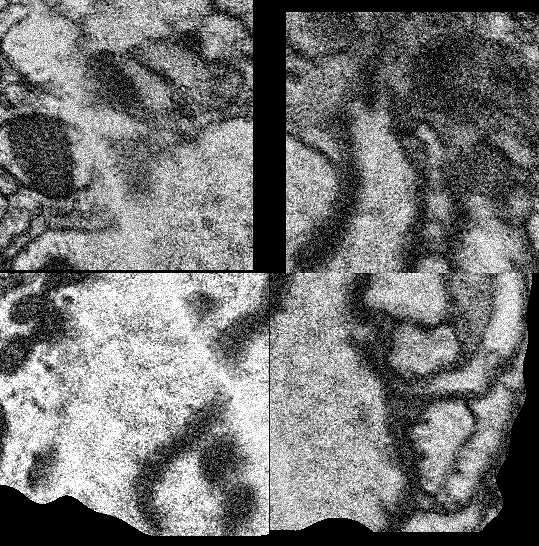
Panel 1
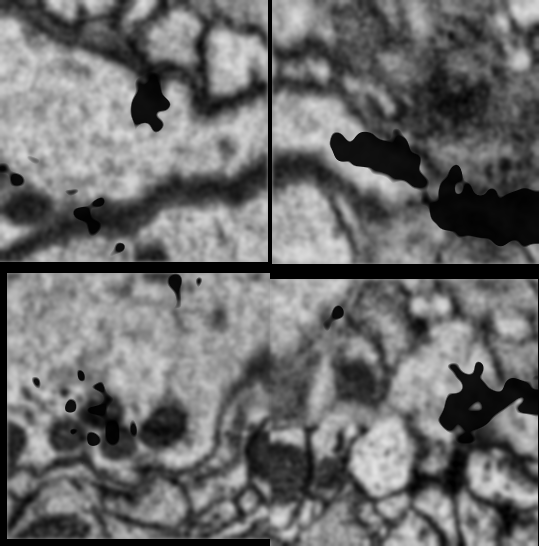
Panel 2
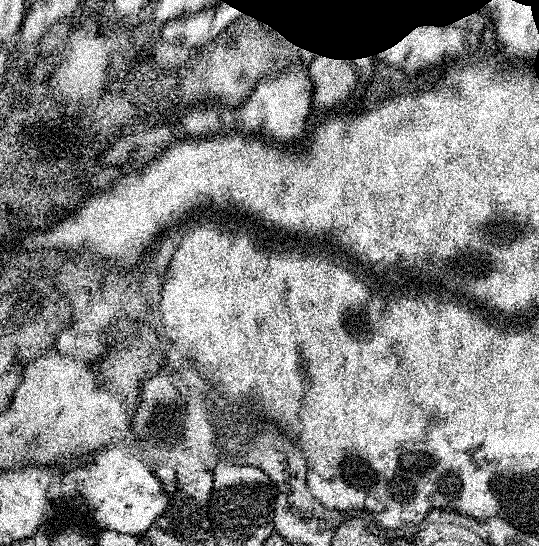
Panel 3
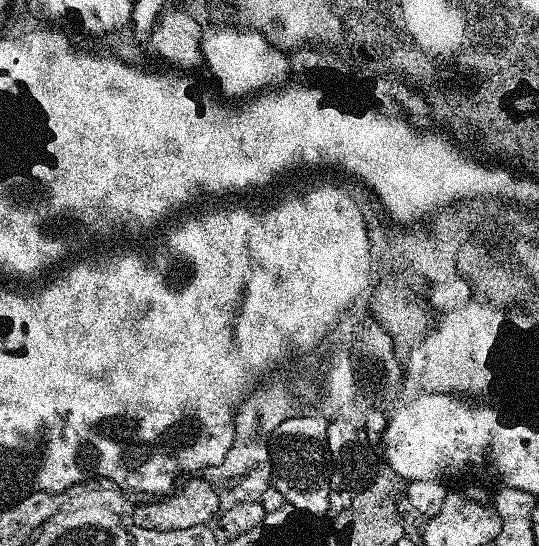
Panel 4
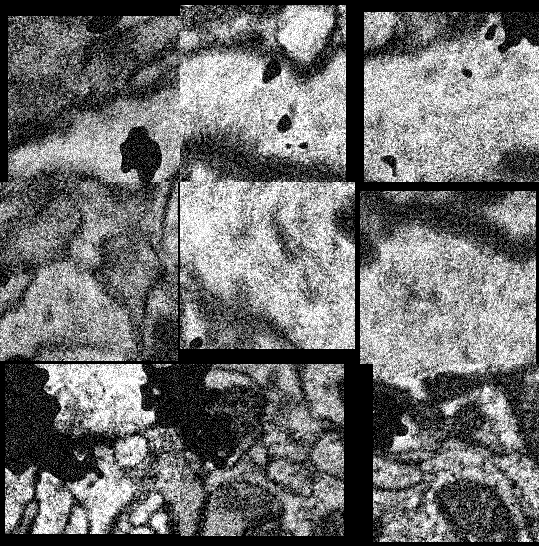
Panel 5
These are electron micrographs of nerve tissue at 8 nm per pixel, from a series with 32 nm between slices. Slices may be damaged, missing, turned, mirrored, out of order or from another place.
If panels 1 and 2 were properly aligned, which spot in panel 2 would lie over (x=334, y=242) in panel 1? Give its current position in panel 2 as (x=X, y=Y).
(x=258, y=165)

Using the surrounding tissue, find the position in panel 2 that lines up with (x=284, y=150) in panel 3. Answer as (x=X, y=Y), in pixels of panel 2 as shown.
(x=229, y=105)

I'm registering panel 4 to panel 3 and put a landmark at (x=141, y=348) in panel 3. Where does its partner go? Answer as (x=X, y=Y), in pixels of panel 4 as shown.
(x=389, y=297)

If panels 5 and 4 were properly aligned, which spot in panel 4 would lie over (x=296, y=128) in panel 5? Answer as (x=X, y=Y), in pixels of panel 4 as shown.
(x=233, y=157)

